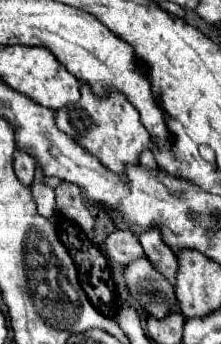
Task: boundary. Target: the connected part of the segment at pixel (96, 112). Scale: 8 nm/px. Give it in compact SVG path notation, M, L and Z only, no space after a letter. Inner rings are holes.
M82 83L80 93L82 97L78 103L60 107L56 111L56 125L86 151L96 155L106 169L124 173L124 163L138 163L140 153L150 147L150 135L140 121L140 113L118 91L108 91L108 95L98 97L90 91L90 85Z

